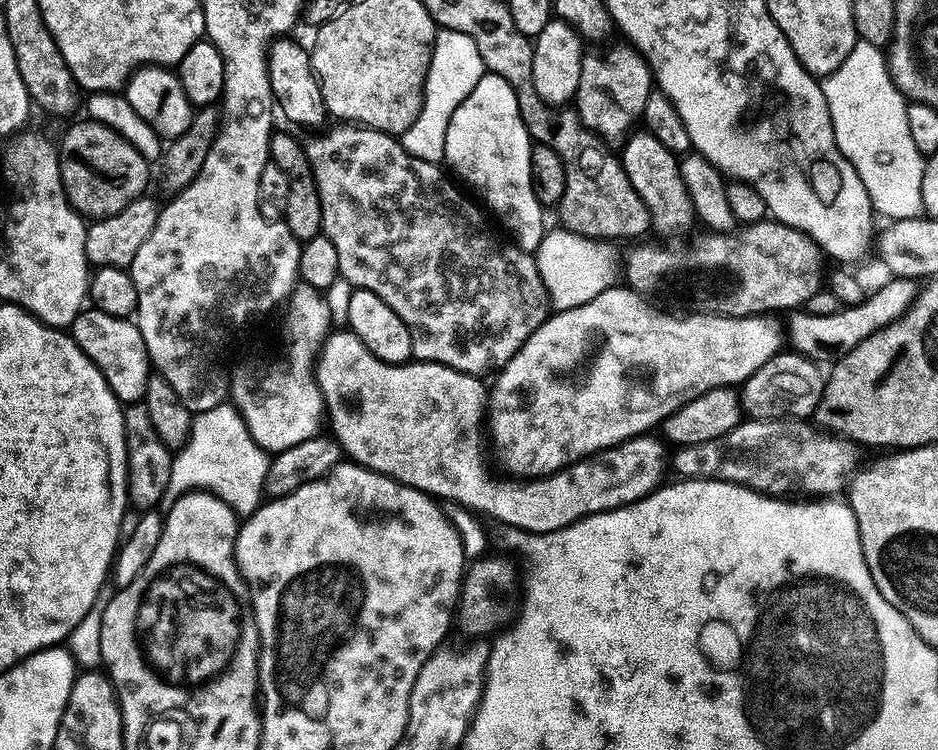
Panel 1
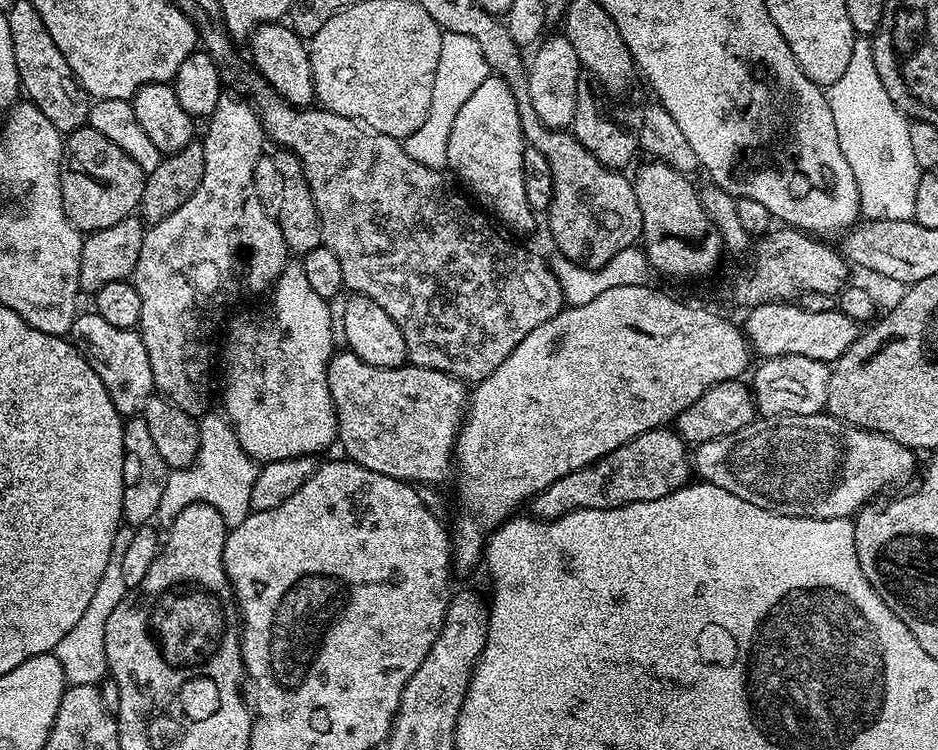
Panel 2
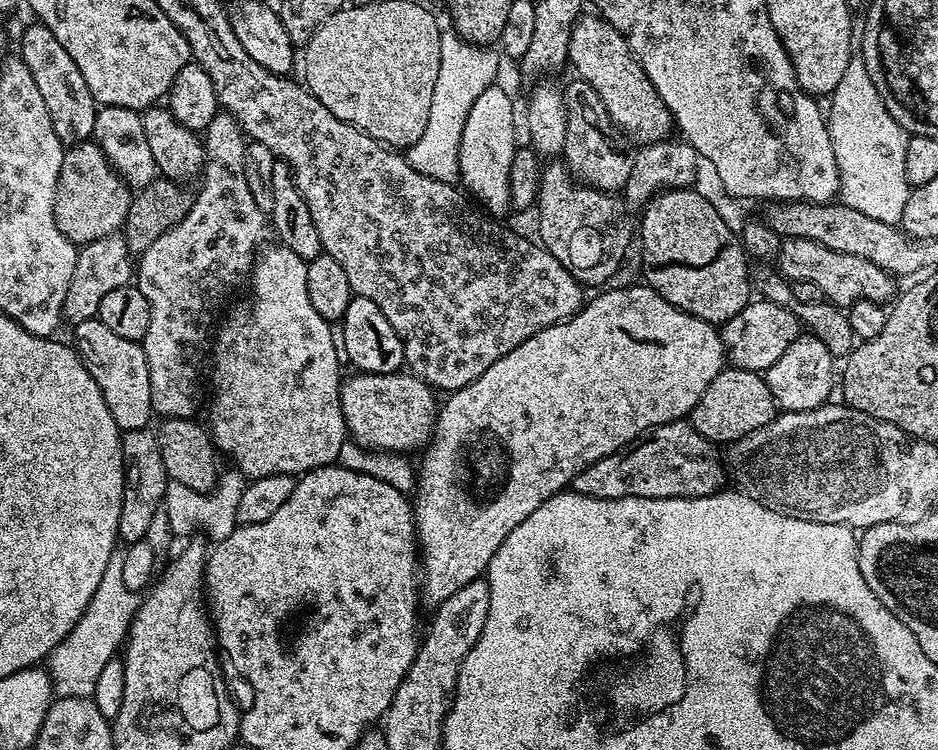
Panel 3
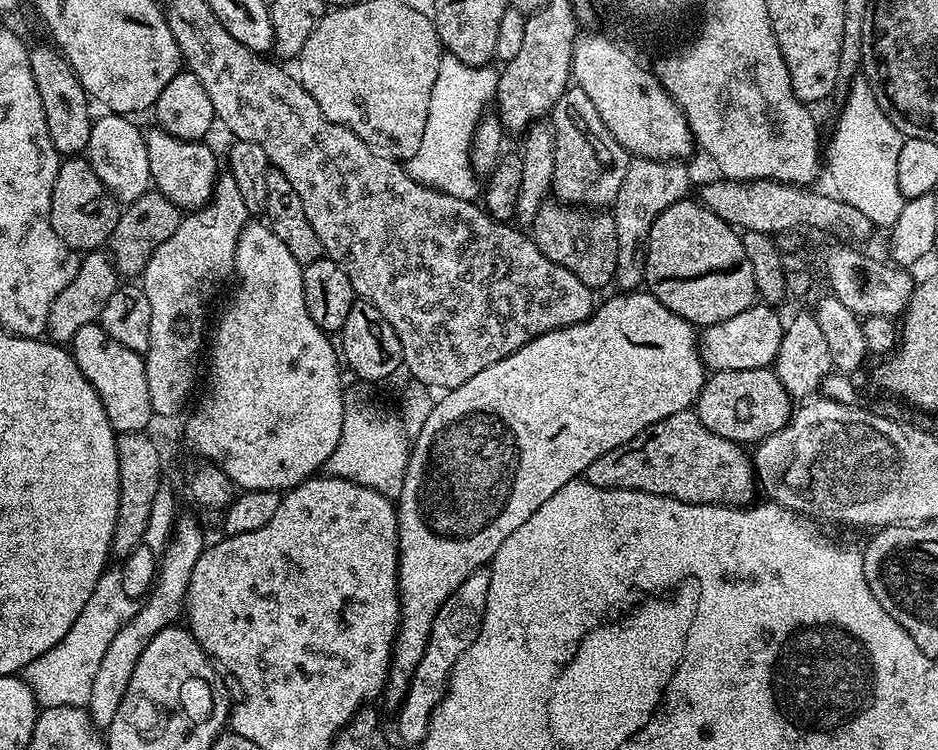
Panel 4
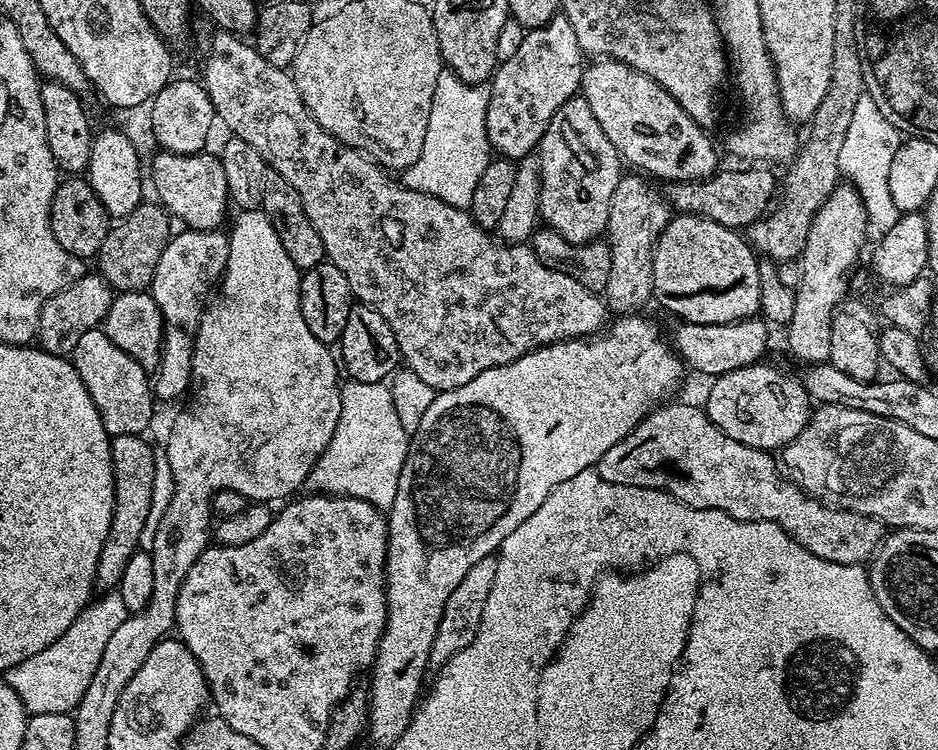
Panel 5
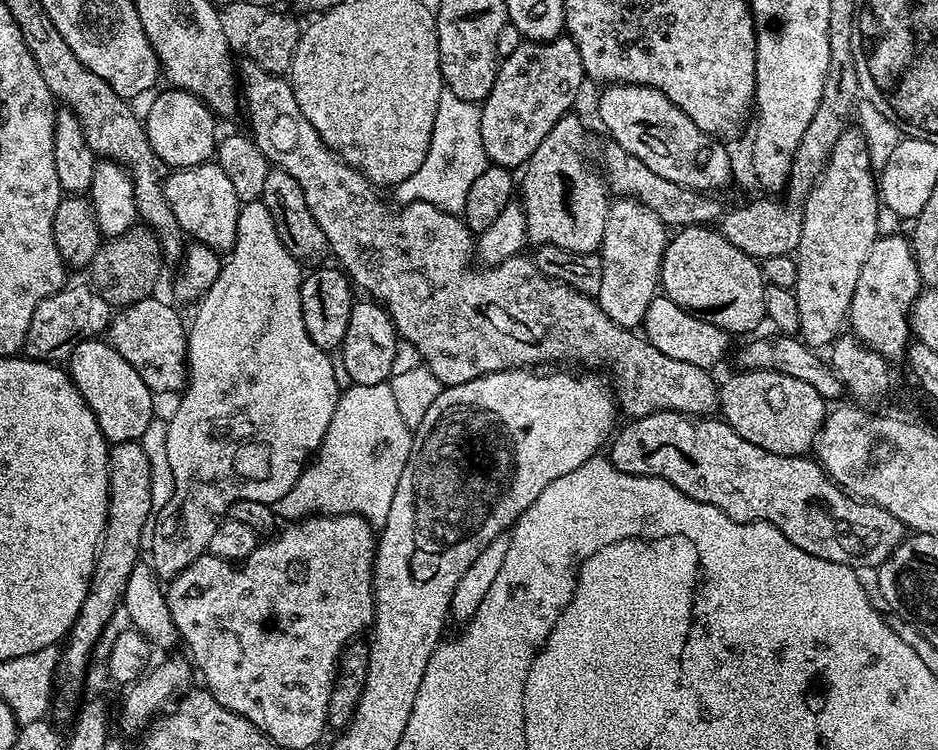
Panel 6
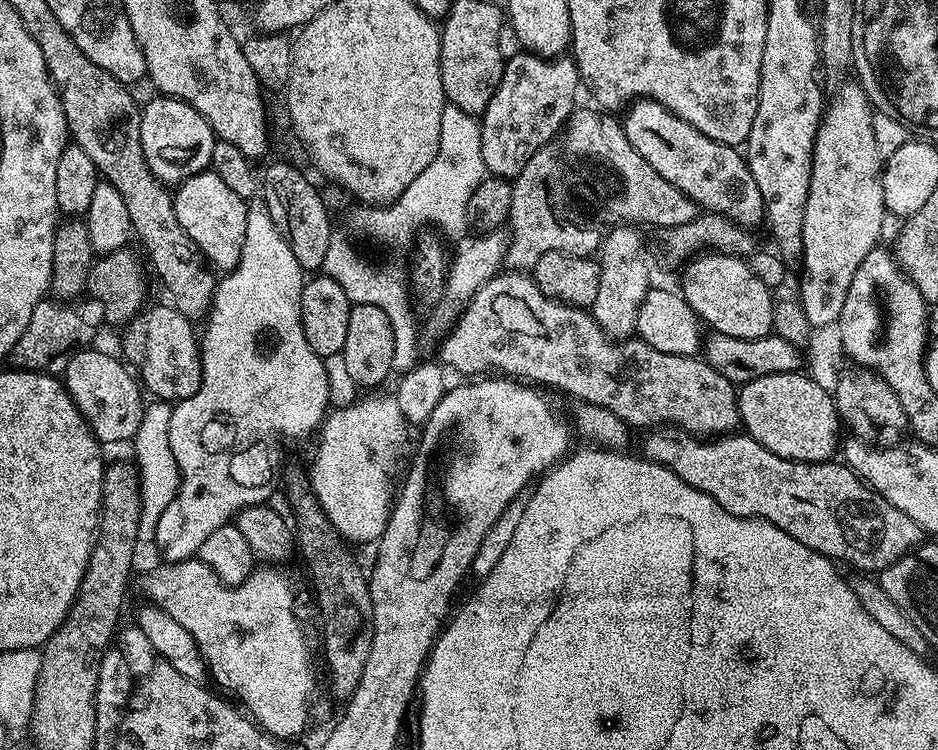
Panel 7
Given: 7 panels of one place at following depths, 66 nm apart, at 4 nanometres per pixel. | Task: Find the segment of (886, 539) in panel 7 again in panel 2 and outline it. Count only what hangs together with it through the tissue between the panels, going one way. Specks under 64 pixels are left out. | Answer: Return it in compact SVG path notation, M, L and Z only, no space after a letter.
M671 427L652 428L635 436L629 444L618 446L595 464L588 464L574 474L542 490L530 501L533 517L549 520L564 516L574 508L617 508L639 500L657 500L689 483L690 452L680 433Z

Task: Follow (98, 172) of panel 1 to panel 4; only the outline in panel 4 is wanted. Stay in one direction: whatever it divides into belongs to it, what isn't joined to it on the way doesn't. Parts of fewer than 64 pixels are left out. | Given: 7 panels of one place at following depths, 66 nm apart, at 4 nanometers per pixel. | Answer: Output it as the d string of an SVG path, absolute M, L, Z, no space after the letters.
M83 155L61 159L58 178L54 178L54 194L50 198L50 222L54 234L58 234L58 238L62 238L68 248L80 254L103 249L112 239L121 211L120 201L106 190L106 186L102 186L98 174L94 174Z

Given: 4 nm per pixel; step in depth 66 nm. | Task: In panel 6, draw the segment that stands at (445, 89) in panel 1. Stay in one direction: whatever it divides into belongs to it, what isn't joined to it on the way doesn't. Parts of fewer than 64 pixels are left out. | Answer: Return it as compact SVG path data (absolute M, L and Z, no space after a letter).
M445 91L438 98L438 114L434 114L434 130L430 134L430 150L422 166L410 174L401 184L395 185L397 205L414 202L430 202L443 212L463 213L466 193L471 184L490 167L486 150L482 146L482 126L480 125L480 104L471 104L458 94Z

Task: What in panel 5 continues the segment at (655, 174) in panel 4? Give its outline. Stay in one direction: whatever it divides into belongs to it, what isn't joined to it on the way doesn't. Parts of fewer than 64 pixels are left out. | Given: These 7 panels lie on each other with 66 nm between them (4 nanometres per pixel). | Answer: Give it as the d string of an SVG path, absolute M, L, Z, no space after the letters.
M628 174L621 175L618 186L614 186L614 198L610 198L610 218L608 219L608 226L606 229L606 243L608 245L608 249L610 250L610 279L608 279L606 282L606 286L604 287L602 296L603 299L606 301L607 307L616 314L639 313L641 309L643 309L640 307L642 307L643 304L647 302L647 300L651 301L653 299L652 255L654 254L654 250L656 249L656 239L660 237L660 235L662 234L662 230L665 228L666 225L668 225L668 221L670 219L670 205L666 199L665 193L661 191L661 189L659 192L659 190L655 188L655 186L657 187L657 185L653 183L651 179L645 178L643 175L640 174L632 175L636 176L628 176Z

